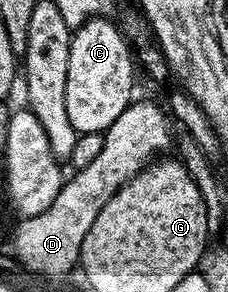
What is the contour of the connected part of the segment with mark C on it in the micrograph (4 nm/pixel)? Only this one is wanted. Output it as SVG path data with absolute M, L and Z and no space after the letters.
M106 16L92 17L71 34L69 75L65 79L65 111L80 134L103 133L133 100L136 62L122 28Z

